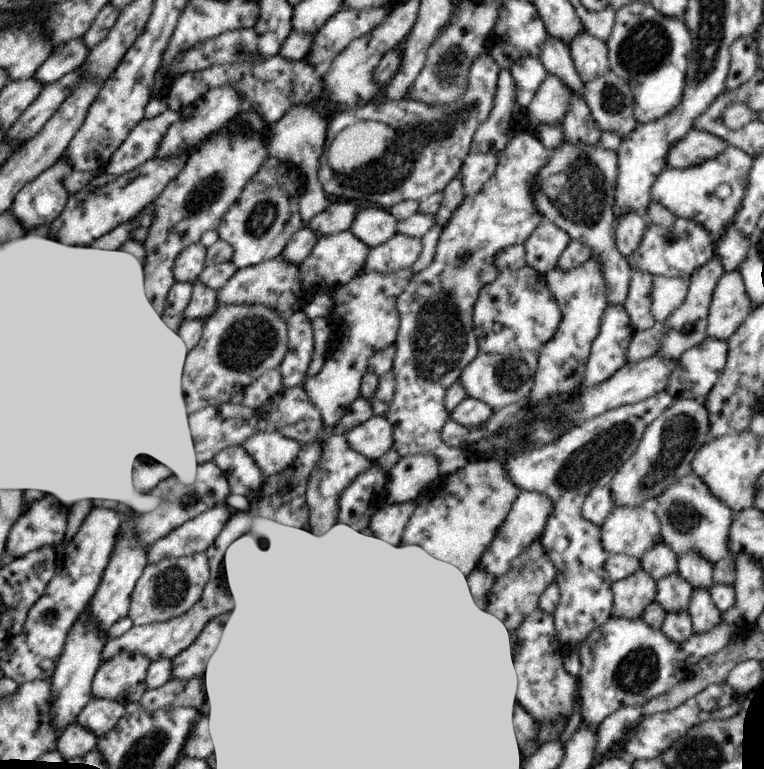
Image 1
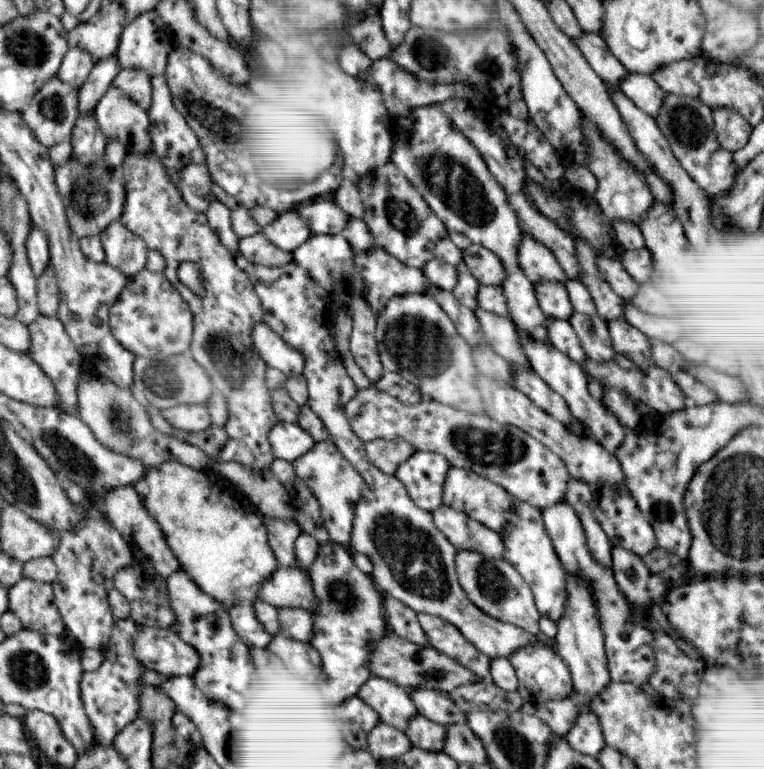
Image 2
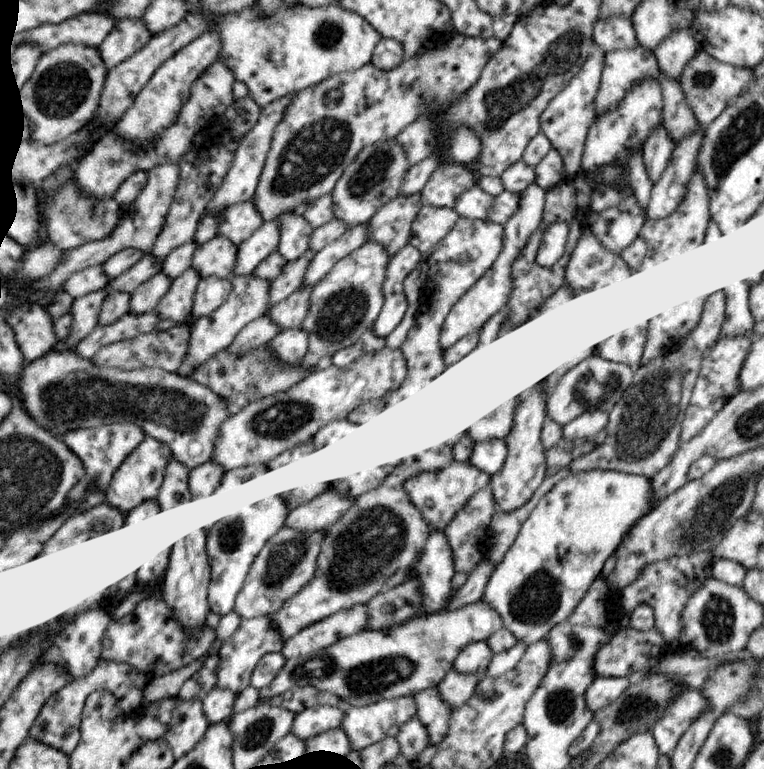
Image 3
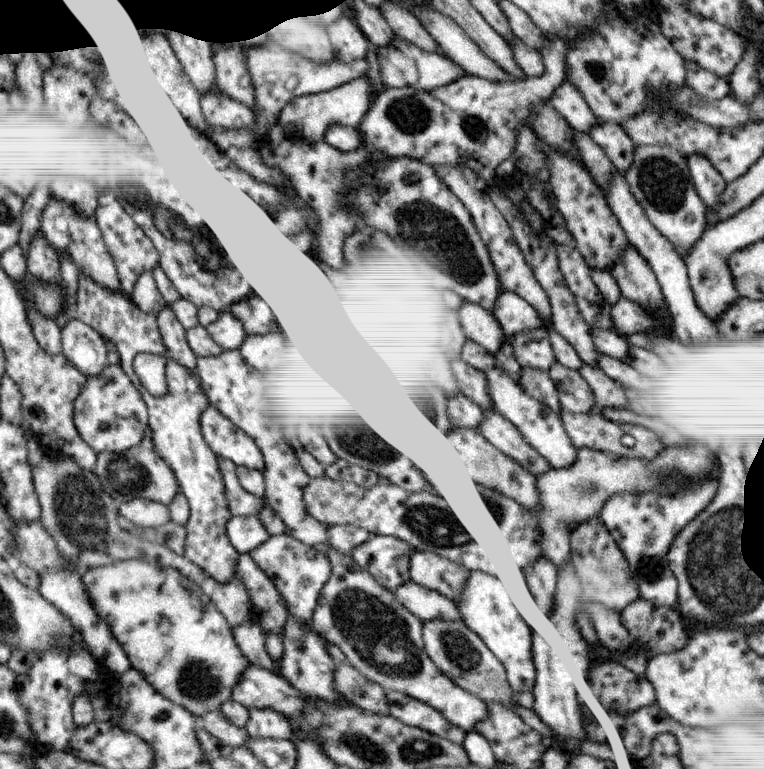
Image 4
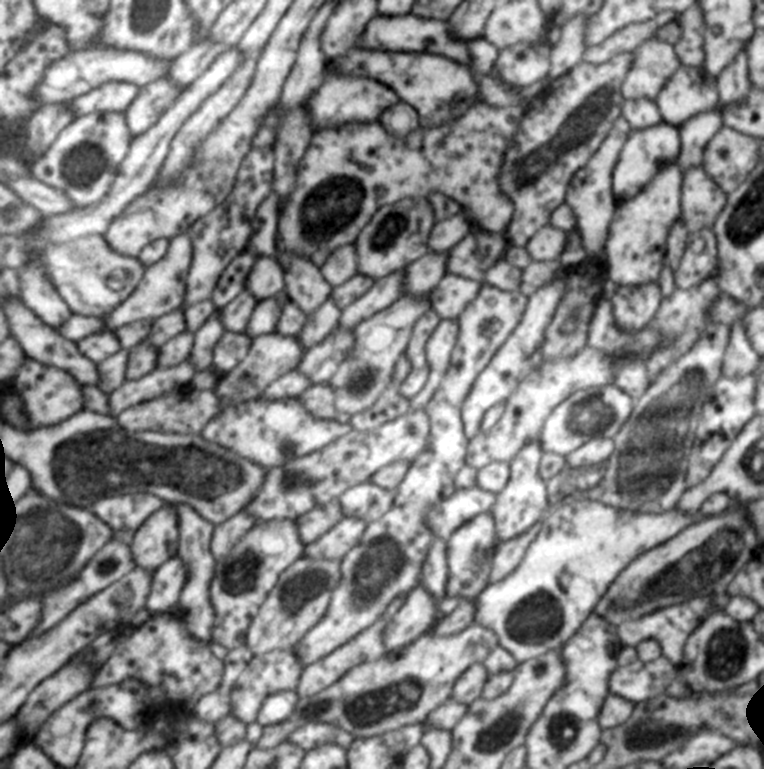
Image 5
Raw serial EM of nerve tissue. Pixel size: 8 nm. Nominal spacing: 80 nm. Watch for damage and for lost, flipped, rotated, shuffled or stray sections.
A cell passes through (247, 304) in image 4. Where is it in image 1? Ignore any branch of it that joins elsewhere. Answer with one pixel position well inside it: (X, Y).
(338, 217)

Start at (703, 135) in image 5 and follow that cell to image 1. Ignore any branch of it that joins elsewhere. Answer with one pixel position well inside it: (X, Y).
(590, 55)

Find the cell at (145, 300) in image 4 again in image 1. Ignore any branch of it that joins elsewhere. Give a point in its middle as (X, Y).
(479, 167)

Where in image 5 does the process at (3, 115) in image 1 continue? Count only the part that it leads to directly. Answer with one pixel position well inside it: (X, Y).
(153, 101)

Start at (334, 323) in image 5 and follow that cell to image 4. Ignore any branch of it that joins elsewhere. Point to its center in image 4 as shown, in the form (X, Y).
(473, 383)

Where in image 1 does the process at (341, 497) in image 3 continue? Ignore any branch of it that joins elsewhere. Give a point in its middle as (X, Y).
(195, 536)

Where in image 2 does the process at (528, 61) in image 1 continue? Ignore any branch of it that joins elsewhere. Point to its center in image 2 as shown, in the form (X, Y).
(135, 85)

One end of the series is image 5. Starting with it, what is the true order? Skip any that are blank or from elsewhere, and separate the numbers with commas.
5, 3, 4, 2, 1

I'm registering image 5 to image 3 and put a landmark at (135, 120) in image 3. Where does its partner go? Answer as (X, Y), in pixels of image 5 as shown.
(153, 188)

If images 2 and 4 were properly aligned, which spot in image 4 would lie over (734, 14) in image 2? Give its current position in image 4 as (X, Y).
(707, 69)

